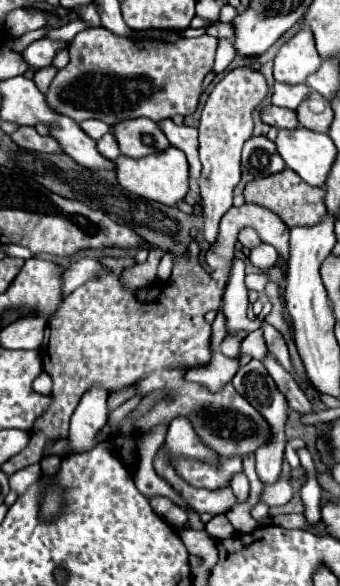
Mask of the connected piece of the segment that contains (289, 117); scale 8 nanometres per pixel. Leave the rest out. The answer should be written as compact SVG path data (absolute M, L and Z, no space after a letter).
M270 105L268 109L262 111L262 121L270 127L276 127L276 129L298 127L296 113L292 109L284 109L284 107L276 107L276 105Z

